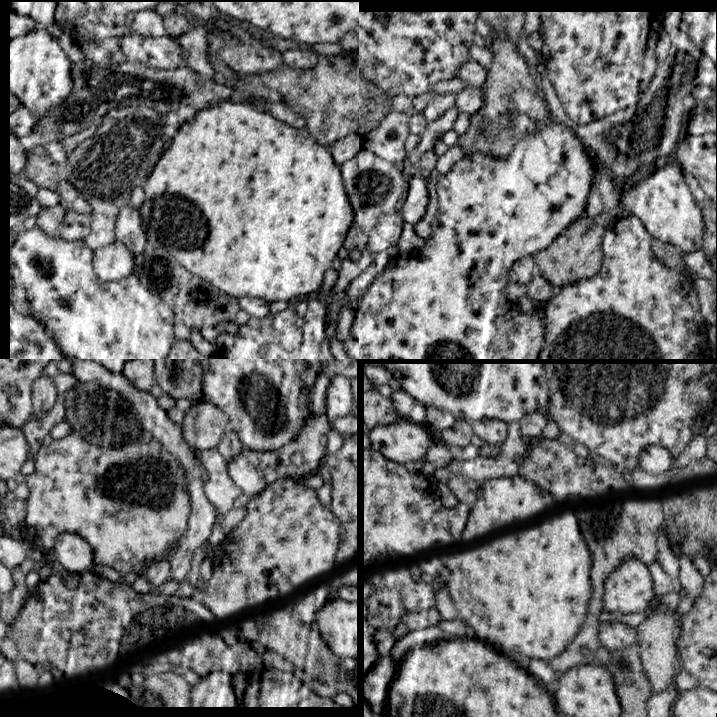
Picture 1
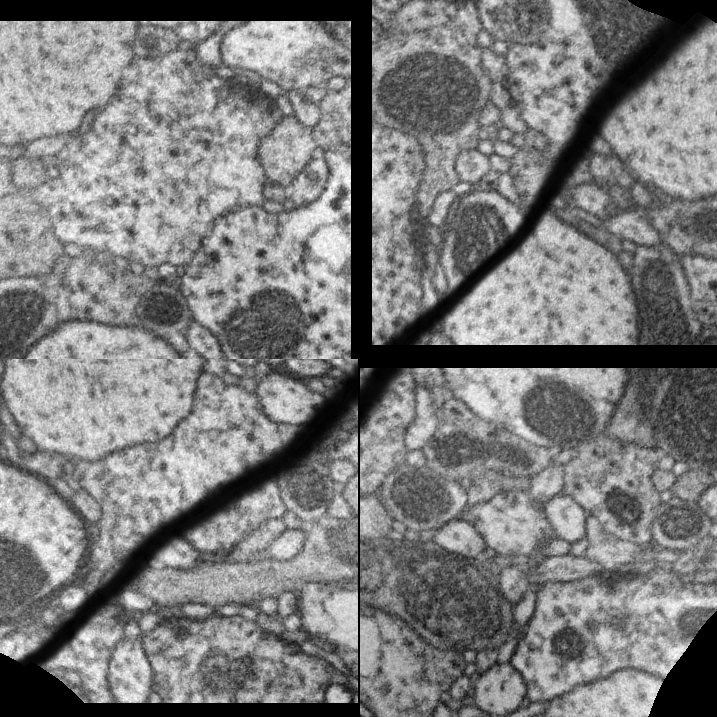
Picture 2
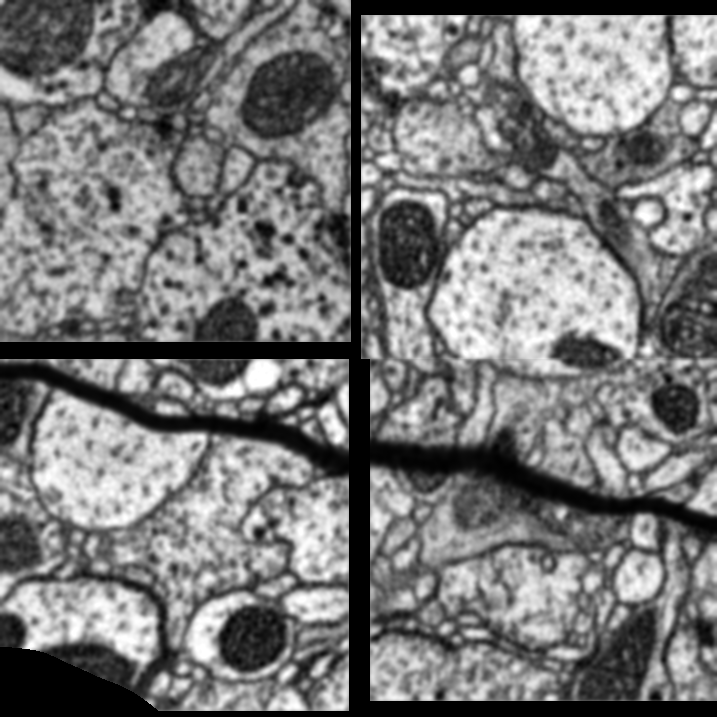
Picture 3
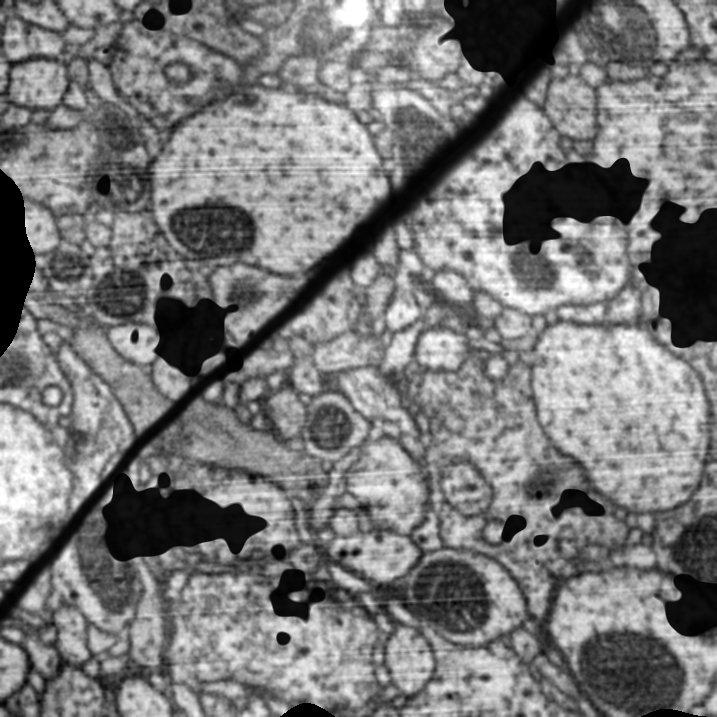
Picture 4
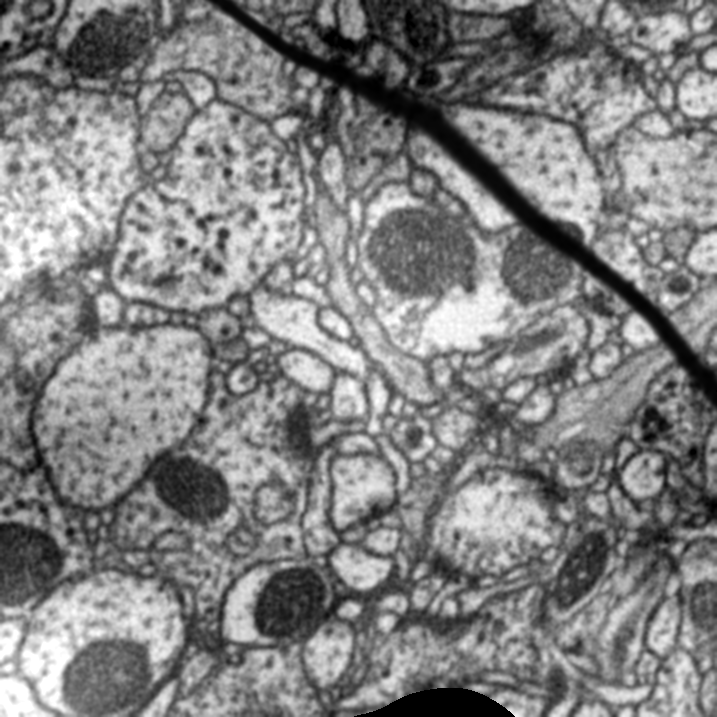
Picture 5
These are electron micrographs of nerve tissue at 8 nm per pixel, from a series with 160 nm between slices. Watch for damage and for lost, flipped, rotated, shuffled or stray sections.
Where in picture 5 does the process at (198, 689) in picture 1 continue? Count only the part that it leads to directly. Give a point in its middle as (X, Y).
(328, 650)

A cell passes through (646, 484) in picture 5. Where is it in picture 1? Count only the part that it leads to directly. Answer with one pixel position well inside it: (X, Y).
(6, 451)

